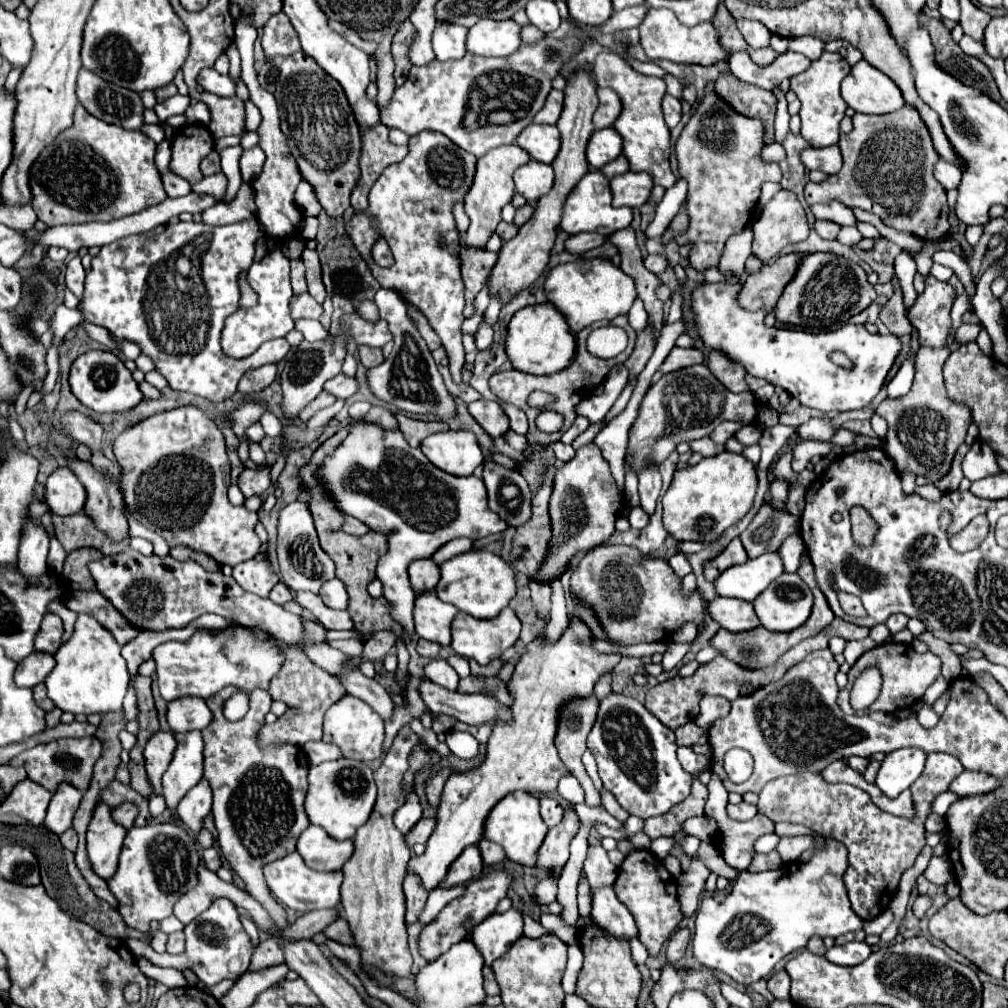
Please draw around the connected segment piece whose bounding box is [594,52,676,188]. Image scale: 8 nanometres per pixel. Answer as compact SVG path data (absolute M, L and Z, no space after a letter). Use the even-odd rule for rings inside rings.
M600 52L594 62L594 76L598 86L608 86L618 92L622 100L622 114L614 122L614 128L624 138L624 156L630 162L632 172L648 172L654 176L654 182L662 188L672 188L676 176L670 168L670 130L662 114L662 98L666 94L664 78L644 76L632 70L618 54Z

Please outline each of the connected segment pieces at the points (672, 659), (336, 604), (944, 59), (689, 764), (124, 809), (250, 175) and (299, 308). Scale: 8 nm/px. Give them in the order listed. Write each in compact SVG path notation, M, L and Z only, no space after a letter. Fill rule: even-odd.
M670 642L666 652L664 652L664 660L662 666L666 672L670 672L672 668L676 668L678 662L682 662L682 658L686 656L686 652L690 652L692 644L678 644L678 642Z
M338 578L324 582L322 588L320 588L320 596L322 596L322 600L324 600L324 604L326 604L328 608L346 610L346 606L348 606L346 588L344 588L344 584L342 584Z
M922 12L920 26L930 32L930 38L934 44L934 60L944 72L952 74L954 78L958 78L968 86L978 88L980 92L994 98L998 104L1004 104L988 66L982 60L978 62L976 56L964 54L960 46L952 40L950 30L940 20L934 20Z
M686 746L678 748L678 760L680 760L682 768L690 774L698 774L706 764L710 764L710 760L706 756L700 756L692 748L686 748Z
M134 802L120 804L120 806L114 810L114 820L116 820L118 824L122 824L124 828L132 828L136 816L138 816L138 806L136 806Z
M250 148L242 154L240 158L240 172L242 172L242 178L244 182L252 182L260 170L262 170L262 164L264 164L264 152L260 148Z
M308 292L293 295L290 300L290 312L294 320L308 318L318 320L323 313L323 308L318 304Z

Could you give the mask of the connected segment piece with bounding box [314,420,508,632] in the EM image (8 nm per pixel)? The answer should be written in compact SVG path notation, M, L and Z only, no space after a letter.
M364 420L354 422L342 444L316 466L314 480L344 514L354 516L370 530L386 536L388 554L380 558L376 576L384 584L384 598L392 602L394 620L402 622L408 632L412 632L414 610L414 590L408 576L410 562L430 558L454 538L468 536L478 540L508 528L488 508L486 488L480 478L454 478L442 472L420 448L408 446L400 430L386 430Z

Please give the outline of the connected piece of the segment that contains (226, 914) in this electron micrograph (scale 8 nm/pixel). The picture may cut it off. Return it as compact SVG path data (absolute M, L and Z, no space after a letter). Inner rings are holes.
M226 898L214 900L206 912L202 912L194 922L185 926L184 934L186 938L184 954L171 955L167 952L160 954L154 951L147 942L134 938L126 940L126 944L134 956L144 957L157 966L192 970L206 986L214 986L224 978L236 980L248 970L254 946L241 921L238 920L236 906L230 900Z

